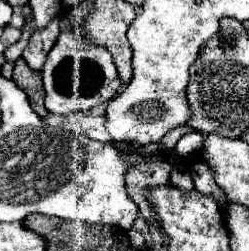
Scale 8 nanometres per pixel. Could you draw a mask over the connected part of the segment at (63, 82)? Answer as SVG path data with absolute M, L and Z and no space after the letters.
M68 17L62 19L62 33L48 53L48 59L44 63L42 79L44 79L44 91L46 91L46 109L50 113L58 115L70 115L76 111L92 109L100 103L108 103L120 93L122 79L118 77L118 71L114 67L112 55L106 47L88 45L86 41L78 39L76 29L68 29Z

